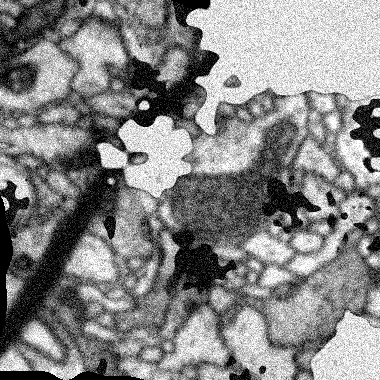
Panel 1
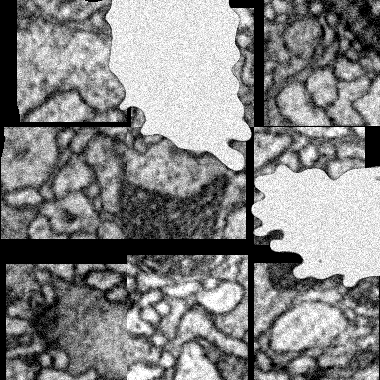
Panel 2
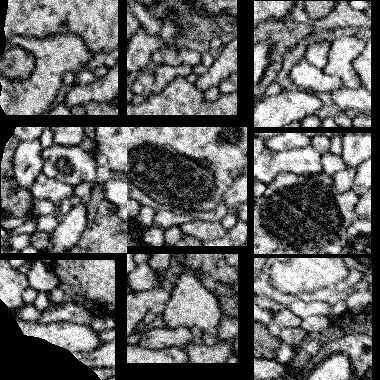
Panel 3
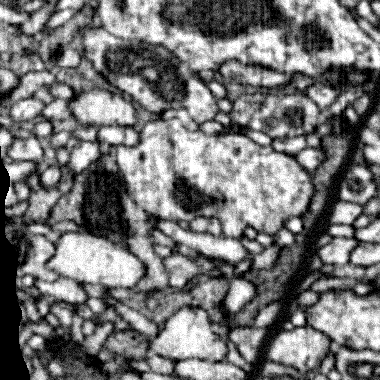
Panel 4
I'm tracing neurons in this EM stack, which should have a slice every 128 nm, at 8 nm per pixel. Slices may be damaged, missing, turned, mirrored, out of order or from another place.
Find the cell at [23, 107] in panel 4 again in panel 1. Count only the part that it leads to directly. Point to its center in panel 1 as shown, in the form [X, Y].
[118, 106]

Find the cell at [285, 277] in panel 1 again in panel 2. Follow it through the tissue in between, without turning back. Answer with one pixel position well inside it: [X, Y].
[132, 322]

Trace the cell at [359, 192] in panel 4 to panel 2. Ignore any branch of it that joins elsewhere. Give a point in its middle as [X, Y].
[75, 214]

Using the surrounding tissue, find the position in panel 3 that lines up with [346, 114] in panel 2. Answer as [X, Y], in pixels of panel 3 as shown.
[339, 72]

